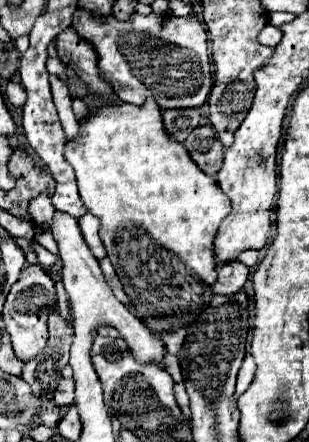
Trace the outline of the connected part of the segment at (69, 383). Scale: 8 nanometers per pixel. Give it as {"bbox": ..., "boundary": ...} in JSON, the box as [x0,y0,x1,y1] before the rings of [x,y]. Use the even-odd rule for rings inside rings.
{"bbox":[54,379,74,405],"boundary":[[[62,379],[58,389],[54,391],[54,401],[58,405],[72,405],[74,403],[74,379]]]}

